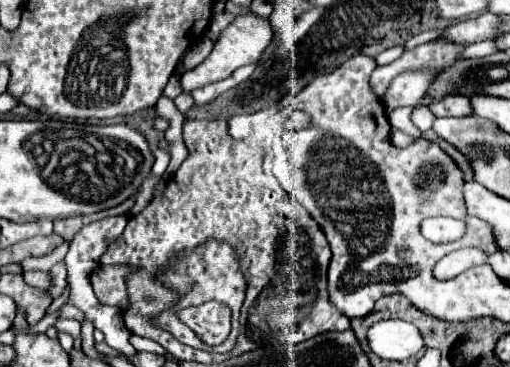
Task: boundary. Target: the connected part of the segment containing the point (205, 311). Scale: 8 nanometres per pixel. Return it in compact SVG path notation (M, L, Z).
M207 302L179 312L181 320L209 346L225 342L231 330L231 310L219 302Z

